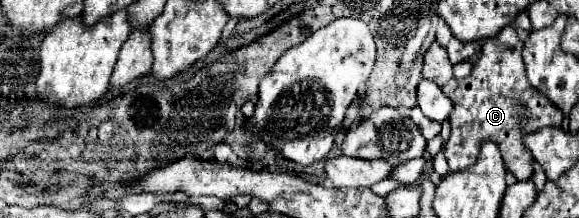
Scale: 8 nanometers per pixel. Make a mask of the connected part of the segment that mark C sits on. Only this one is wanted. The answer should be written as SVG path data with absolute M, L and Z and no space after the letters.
M505 27L505 31L497 33L497 39L487 39L483 43L481 57L473 65L469 77L449 79L441 87L453 101L453 111L449 115L451 137L445 149L451 171L471 167L479 155L481 141L489 139L499 145L505 167L511 169L517 179L529 179L533 175L533 161L529 149L523 145L523 135L547 125L559 127L563 113L529 83L521 59L521 47L523 41L517 37L515 27Z

